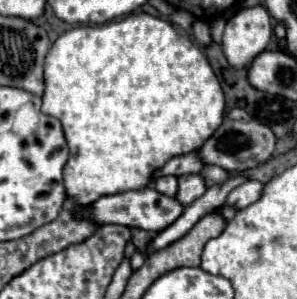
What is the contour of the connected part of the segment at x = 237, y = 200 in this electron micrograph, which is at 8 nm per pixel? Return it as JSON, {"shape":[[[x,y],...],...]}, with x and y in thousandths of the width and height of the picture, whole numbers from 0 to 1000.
{"shape":[[[855,599],[822,605],[815,619],[801,619],[801,625],[768,652],[768,666],[761,666],[754,686],[788,686],[795,699],[822,699],[822,692],[835,692],[835,686],[848,686],[855,672],[875,666],[882,632],[889,632],[889,612],[875,612],[875,605],[855,605]]]}

